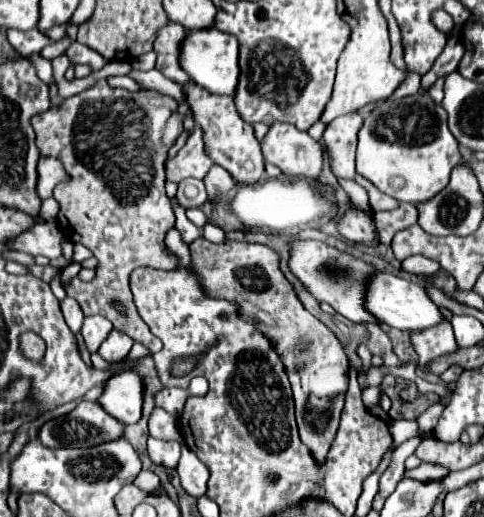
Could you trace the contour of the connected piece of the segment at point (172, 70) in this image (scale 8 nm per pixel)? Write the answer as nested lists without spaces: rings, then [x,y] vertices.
[[[170,21],[164,27],[160,27],[160,31],[156,35],[156,43],[154,43],[154,51],[156,51],[156,57],[158,57],[156,69],[176,83],[192,81],[178,65],[178,47],[180,47],[180,41],[184,37],[186,37],[184,27],[180,23]]]

